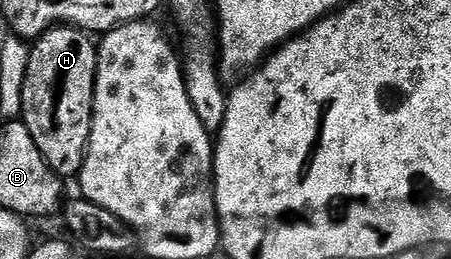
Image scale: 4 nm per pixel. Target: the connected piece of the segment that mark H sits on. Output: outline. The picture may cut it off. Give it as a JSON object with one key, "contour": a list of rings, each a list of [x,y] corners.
{"contour":[[[52,26],[32,43],[23,78],[20,121],[25,123],[35,148],[58,178],[76,179],[85,162],[93,123],[93,97],[97,75],[94,39],[76,26]]]}

